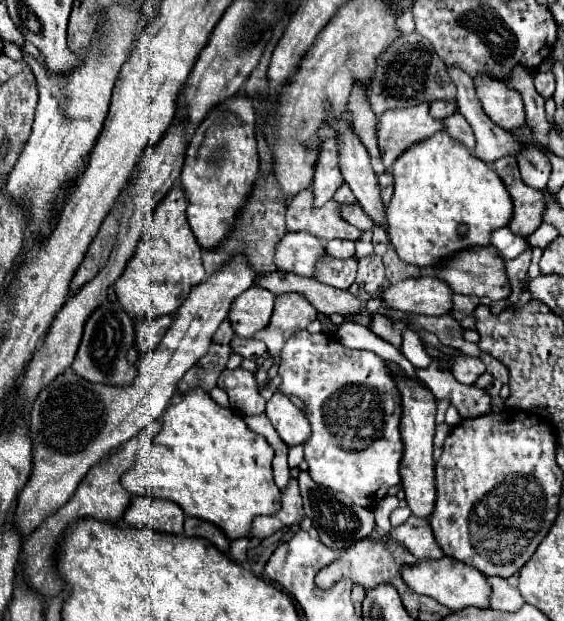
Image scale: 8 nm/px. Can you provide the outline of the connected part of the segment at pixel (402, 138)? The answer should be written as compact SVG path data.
M429 104L383 112L379 116L379 150L385 168L391 168L393 160L411 144L433 136L441 128L441 122L429 116Z

